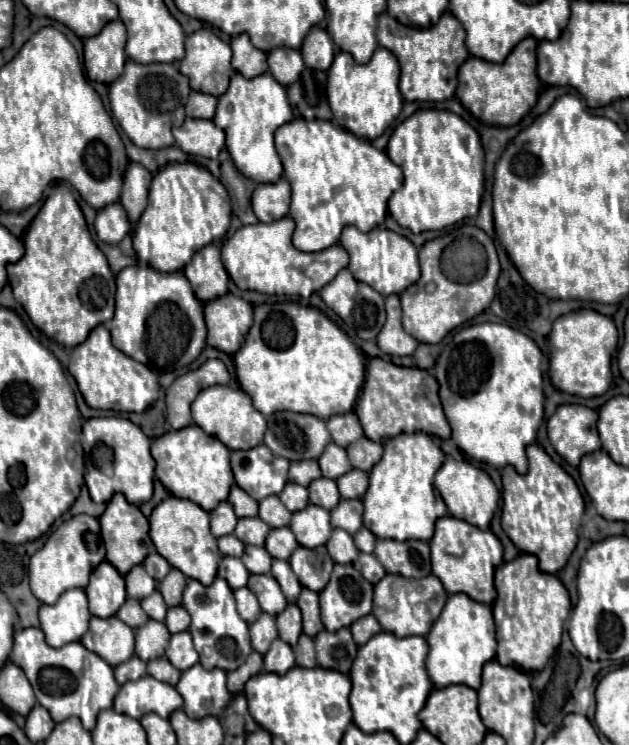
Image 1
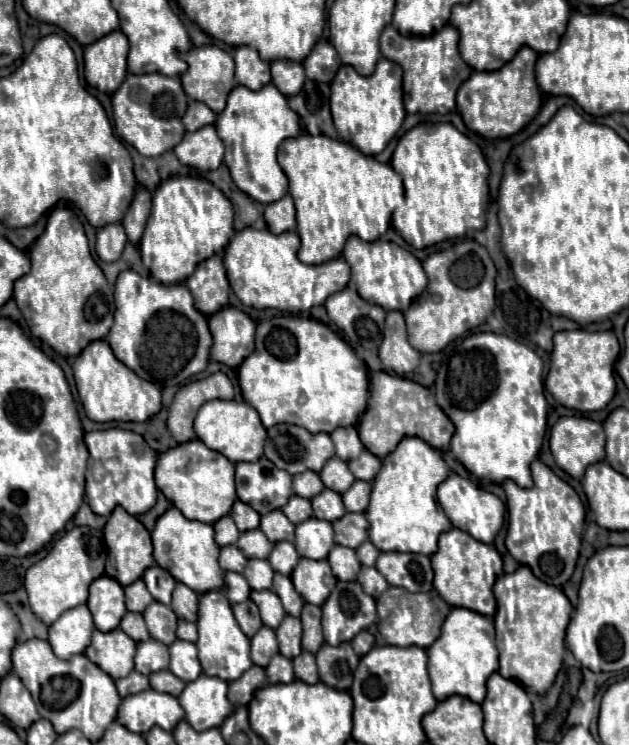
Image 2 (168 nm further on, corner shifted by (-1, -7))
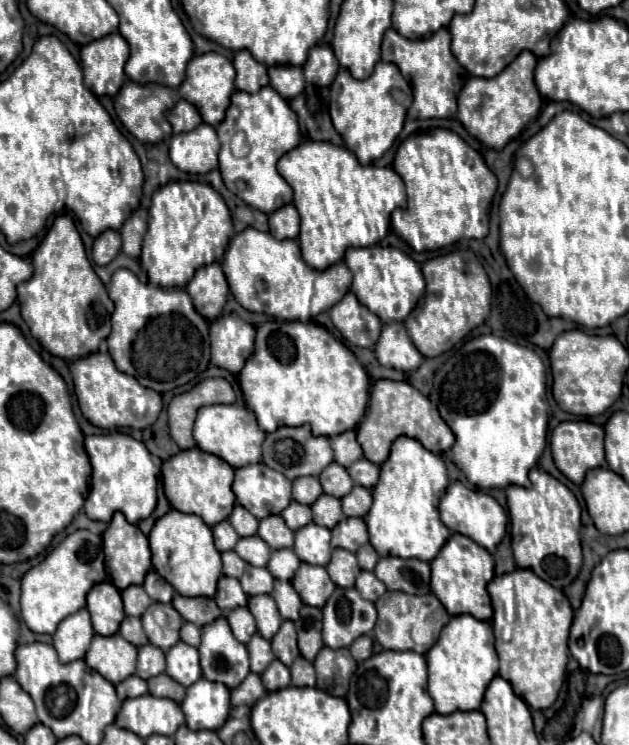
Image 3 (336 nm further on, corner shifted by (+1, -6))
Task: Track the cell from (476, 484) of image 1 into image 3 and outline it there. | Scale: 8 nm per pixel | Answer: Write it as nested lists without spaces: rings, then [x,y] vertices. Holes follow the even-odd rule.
[[[453,481],[447,487],[447,491],[443,493],[443,499],[439,501],[439,513],[441,513],[443,523],[447,523],[447,527],[451,531],[471,537],[475,543],[479,543],[481,547],[485,547],[491,553],[495,551],[497,543],[503,539],[503,535],[507,531],[507,513],[505,513],[505,509],[491,495],[467,489],[459,481]]]

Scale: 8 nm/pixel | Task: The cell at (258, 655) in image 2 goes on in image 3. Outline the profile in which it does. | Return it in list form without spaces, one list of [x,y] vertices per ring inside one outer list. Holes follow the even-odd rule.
[[[255,633],[251,637],[251,641],[247,643],[247,651],[251,657],[251,671],[253,673],[263,673],[265,667],[275,659],[275,655],[271,651],[271,643],[267,639],[263,639],[259,633]]]

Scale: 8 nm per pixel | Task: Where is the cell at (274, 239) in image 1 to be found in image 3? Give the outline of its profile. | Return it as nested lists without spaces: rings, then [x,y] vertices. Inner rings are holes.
[[[251,227],[231,239],[221,267],[233,297],[245,309],[285,321],[311,321],[317,313],[331,309],[351,287],[351,271],[345,263],[335,263],[327,271],[315,271],[303,263],[295,239],[277,241],[271,233]]]

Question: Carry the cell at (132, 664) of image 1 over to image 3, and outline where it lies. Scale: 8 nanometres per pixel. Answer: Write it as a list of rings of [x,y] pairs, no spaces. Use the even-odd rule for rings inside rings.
[[[131,675],[125,681],[121,681],[115,689],[117,689],[117,695],[121,701],[129,699],[129,697],[141,697],[147,693],[147,681],[139,679],[137,675]]]

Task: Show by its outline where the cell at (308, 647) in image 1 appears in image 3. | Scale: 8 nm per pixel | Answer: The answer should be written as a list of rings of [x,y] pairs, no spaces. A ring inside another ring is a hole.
[[[297,657],[291,665],[291,683],[295,687],[315,687],[315,669],[303,657]]]

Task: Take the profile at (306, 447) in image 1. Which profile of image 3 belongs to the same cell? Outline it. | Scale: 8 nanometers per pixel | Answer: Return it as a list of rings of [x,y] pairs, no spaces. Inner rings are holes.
[[[307,425],[301,427],[279,427],[273,433],[267,433],[263,443],[263,463],[267,467],[287,475],[287,479],[303,477],[303,475],[319,475],[333,461],[333,451],[329,439],[319,435],[315,437]]]

